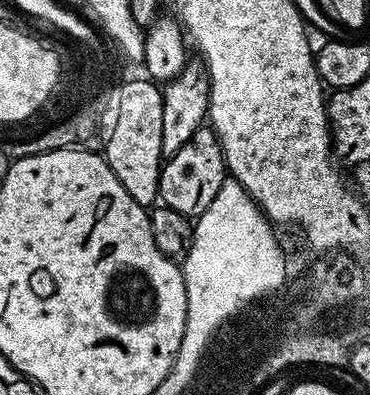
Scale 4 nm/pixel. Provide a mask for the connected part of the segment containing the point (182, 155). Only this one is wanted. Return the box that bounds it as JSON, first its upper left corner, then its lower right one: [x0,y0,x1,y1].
[159,125,228,217]

